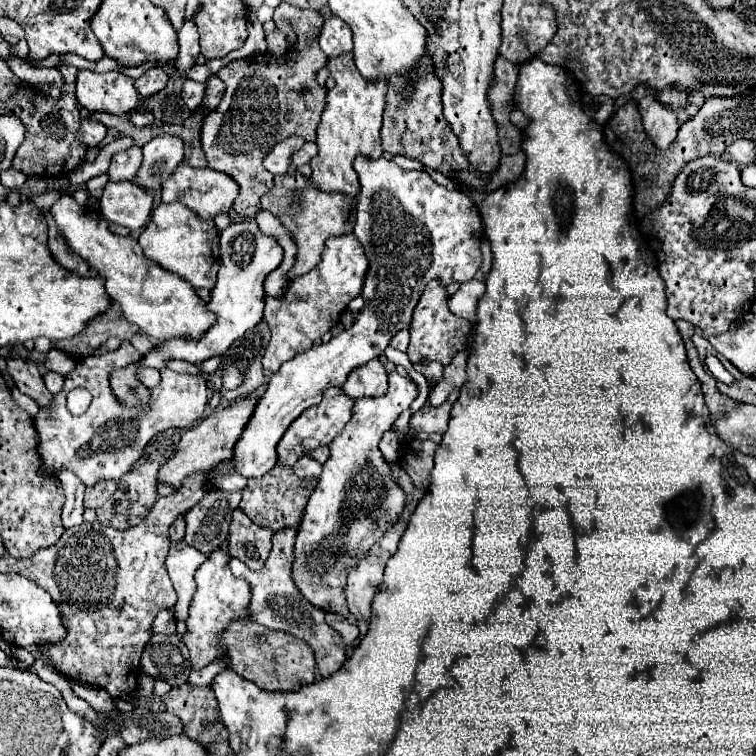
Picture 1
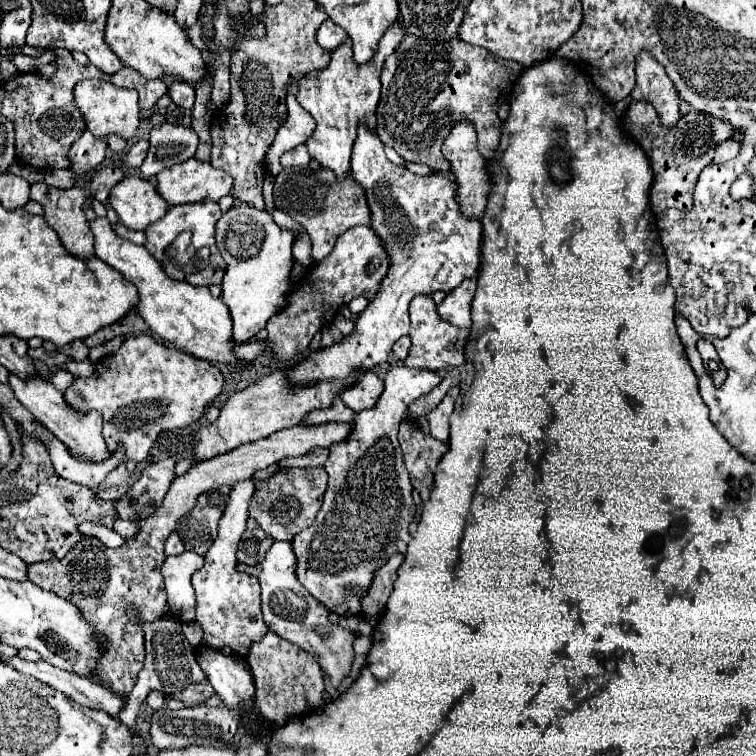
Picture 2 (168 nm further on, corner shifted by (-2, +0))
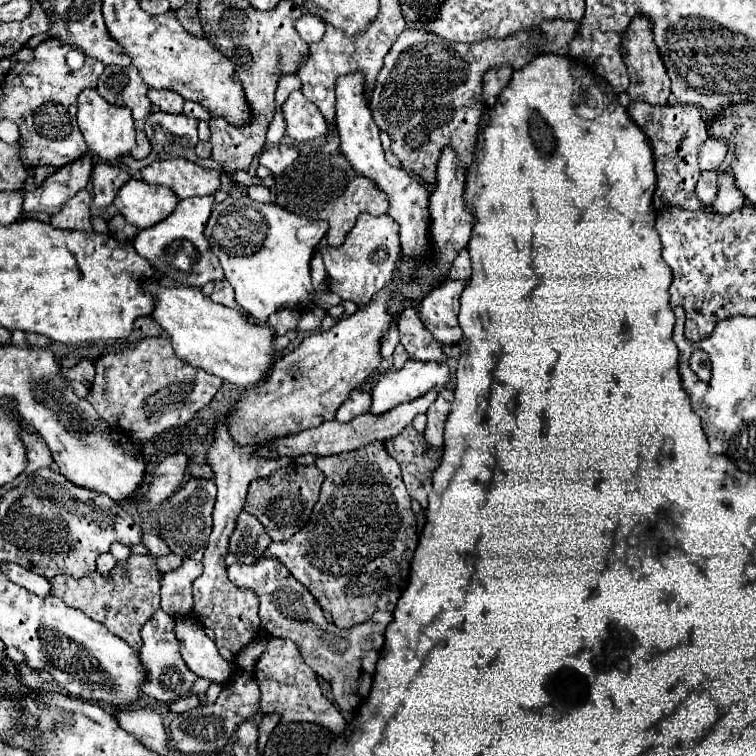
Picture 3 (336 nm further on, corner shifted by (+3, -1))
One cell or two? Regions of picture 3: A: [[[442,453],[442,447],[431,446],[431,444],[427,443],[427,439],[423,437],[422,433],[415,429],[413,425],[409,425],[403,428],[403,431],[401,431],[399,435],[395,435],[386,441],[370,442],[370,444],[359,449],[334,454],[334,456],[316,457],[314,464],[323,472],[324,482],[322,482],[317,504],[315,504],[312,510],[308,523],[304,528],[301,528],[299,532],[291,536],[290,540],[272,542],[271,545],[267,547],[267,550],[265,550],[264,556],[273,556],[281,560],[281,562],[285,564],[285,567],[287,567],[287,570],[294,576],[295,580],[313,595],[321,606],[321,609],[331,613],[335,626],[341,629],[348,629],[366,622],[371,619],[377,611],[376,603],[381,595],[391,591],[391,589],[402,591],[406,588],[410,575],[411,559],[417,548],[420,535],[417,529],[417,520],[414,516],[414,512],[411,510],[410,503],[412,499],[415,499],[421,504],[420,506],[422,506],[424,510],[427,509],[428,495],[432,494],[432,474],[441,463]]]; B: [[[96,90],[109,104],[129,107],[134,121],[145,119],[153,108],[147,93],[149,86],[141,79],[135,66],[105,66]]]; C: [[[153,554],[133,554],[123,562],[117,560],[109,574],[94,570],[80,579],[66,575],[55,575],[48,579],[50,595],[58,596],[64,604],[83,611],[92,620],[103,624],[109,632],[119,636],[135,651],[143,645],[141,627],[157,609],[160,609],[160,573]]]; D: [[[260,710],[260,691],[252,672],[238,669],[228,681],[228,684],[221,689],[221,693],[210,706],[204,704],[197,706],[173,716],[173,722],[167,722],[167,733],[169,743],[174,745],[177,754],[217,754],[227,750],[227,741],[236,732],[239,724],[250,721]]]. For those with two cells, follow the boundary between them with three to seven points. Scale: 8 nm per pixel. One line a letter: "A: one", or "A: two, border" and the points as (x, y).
A: two, border (386, 441), (384, 443), (385, 449), (398, 464), (401, 479), (411, 499)
B: one
C: one
D: one

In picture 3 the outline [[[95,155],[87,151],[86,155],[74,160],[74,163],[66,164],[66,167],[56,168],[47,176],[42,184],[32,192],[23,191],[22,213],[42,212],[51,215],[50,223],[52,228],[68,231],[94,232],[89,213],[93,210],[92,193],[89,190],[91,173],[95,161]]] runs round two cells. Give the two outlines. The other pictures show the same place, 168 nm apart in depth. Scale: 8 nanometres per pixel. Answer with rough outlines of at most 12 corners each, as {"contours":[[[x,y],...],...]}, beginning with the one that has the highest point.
{"contours":[[[94,153],[23,191],[22,213],[55,215],[89,188]],[[81,189],[51,215],[52,228],[94,232],[92,193]]]}

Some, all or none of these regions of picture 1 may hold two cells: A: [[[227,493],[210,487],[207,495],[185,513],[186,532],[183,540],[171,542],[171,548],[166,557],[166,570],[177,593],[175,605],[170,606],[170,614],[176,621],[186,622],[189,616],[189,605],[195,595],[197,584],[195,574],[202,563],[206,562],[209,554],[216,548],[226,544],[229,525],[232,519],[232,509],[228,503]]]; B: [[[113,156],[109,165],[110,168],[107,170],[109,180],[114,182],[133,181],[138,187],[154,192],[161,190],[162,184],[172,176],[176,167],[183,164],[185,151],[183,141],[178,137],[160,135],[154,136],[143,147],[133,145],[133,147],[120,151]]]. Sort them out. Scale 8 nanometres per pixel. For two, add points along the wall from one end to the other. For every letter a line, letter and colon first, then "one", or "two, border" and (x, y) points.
A: two, border (182, 540), (195, 548), (208, 554)
B: two, border (141, 147), (142, 158), (133, 180)

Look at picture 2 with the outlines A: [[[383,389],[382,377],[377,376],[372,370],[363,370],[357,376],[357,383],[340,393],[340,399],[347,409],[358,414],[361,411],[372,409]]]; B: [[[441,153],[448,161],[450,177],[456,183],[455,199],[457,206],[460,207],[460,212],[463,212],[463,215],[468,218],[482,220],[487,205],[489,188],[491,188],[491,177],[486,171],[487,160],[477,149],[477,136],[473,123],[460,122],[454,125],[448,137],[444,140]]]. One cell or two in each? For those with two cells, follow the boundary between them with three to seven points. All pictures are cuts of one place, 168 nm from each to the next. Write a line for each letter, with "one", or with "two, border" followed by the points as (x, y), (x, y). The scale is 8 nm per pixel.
A: one
B: one

